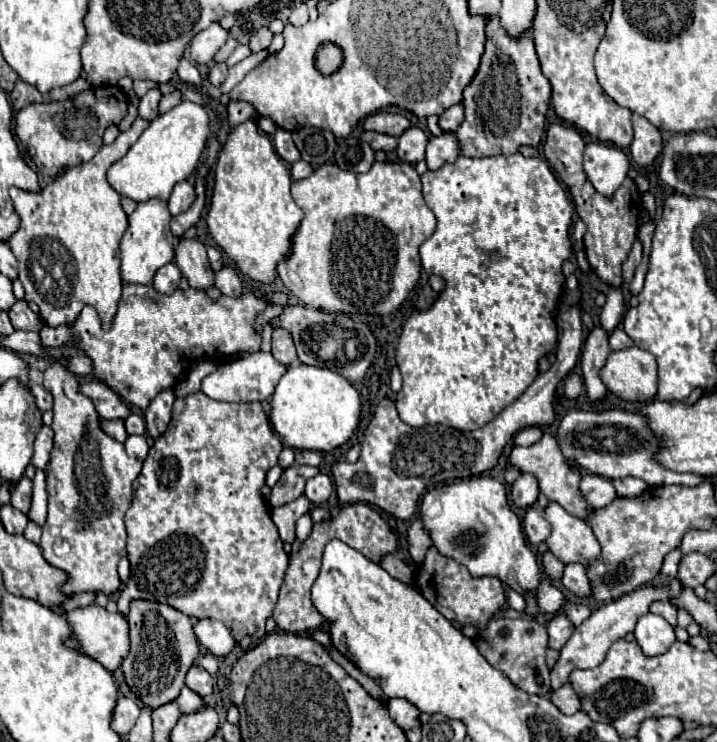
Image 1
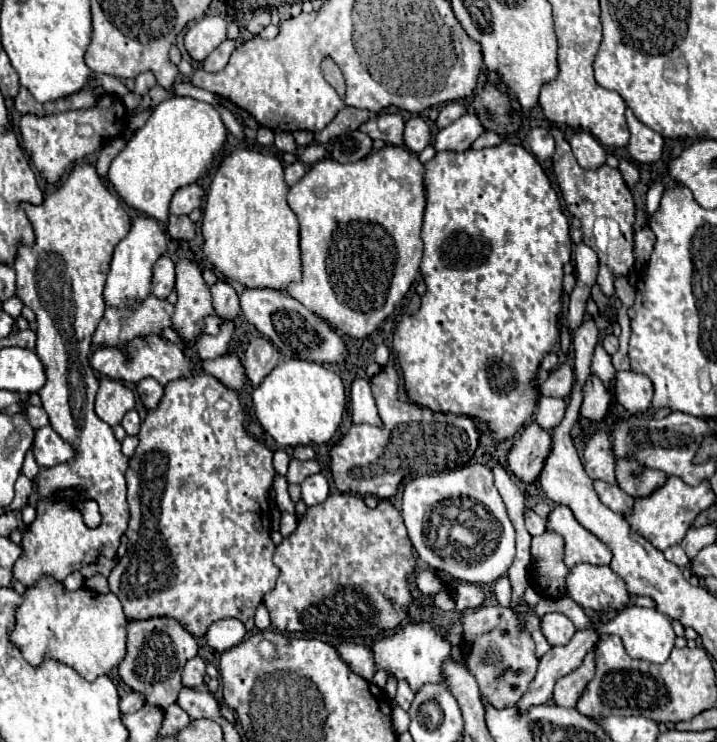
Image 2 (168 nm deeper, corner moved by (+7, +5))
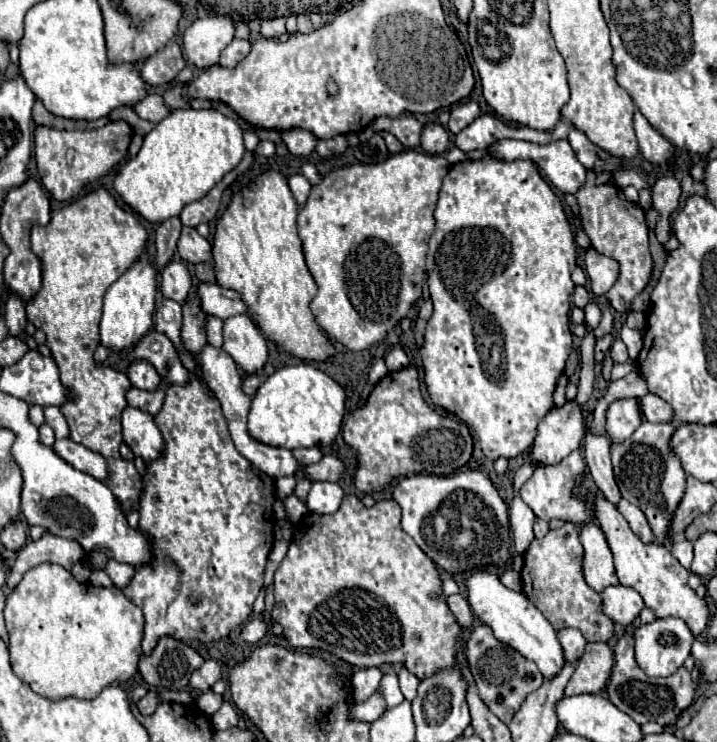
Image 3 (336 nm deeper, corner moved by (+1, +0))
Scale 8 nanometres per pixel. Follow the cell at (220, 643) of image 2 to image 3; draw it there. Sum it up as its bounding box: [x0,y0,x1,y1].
[241,616,267,644]

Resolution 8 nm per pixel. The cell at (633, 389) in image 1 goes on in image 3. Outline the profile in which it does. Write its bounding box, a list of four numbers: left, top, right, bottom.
[639,392,673,422]

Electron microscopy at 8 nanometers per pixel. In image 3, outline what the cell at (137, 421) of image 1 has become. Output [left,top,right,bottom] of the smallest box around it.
[121,406,163,462]

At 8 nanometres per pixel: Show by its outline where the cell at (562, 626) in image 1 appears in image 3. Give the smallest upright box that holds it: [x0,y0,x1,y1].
[557,628,587,664]

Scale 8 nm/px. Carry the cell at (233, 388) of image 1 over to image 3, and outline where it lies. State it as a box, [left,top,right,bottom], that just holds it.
[125,330,190,385]

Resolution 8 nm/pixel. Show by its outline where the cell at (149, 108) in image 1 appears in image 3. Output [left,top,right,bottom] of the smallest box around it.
[141,42,185,88]

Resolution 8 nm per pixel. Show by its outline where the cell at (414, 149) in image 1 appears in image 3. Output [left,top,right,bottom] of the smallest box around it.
[421,124,449,154]

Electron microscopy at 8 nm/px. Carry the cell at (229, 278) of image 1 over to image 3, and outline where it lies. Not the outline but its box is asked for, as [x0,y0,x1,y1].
[223,314,267,374]

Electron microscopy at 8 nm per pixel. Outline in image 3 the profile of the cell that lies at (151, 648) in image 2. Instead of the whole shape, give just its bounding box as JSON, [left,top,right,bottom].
[139,638,205,690]

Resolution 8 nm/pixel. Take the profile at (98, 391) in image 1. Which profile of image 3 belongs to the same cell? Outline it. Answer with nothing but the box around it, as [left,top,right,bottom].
[125,382,165,416]

